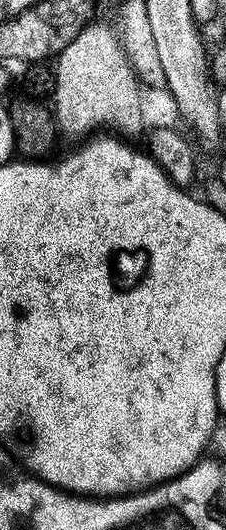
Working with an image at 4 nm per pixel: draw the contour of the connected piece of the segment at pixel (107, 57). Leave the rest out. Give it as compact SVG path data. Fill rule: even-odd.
M87 23L75 39L63 48L56 56L53 67L55 87L51 91L53 103L52 110L58 130L69 137L86 138L93 132L102 130L101 127L111 127L114 132L127 139L135 139L144 133L151 133L157 129L176 128L181 121L177 101L167 89L148 89L141 84L134 67L129 60L126 50L120 43L114 28L109 28L103 23Z

